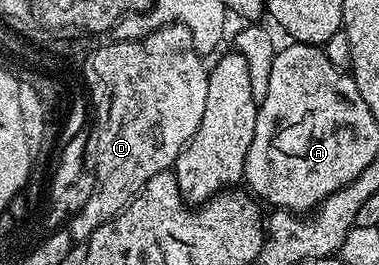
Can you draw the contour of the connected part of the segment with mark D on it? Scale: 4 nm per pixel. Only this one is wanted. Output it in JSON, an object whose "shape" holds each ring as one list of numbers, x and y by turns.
{"shape":[[164,25,151,31,143,39,104,43,87,57,91,67,88,72,91,109,97,112,97,122,91,128,91,165,97,172,97,186,93,194,81,205,77,214,67,221,67,232,74,242,84,243,105,221,126,209,130,201,141,192,155,175,172,170,177,157,187,143,199,131,199,119,203,119,203,107,207,107,207,83,209,69,195,51,191,31,182,25]]}

